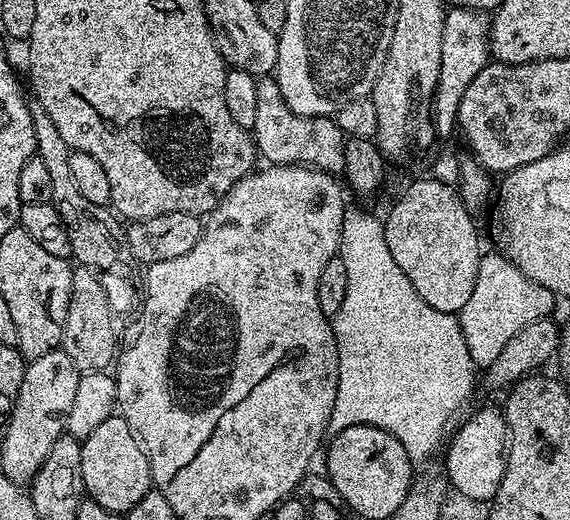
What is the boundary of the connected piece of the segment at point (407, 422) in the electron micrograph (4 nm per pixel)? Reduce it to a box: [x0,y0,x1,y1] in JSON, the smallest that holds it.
[329,207,476,466]

